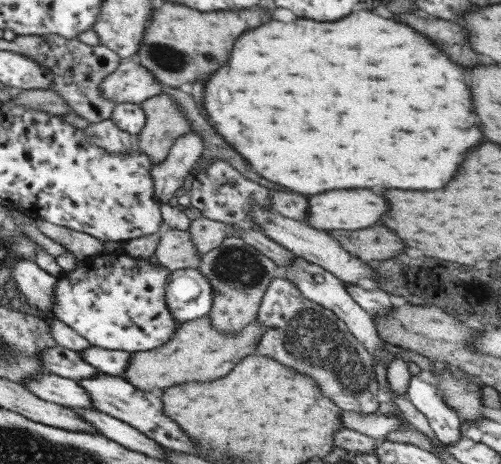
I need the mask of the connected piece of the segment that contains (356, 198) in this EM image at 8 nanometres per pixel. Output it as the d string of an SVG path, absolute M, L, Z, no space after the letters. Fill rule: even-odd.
M353 189L353 191L325 191L321 195L309 197L309 209L306 223L318 230L328 232L329 229L363 229L371 227L379 221L379 217L387 211L387 203L381 195L375 195L369 189Z

